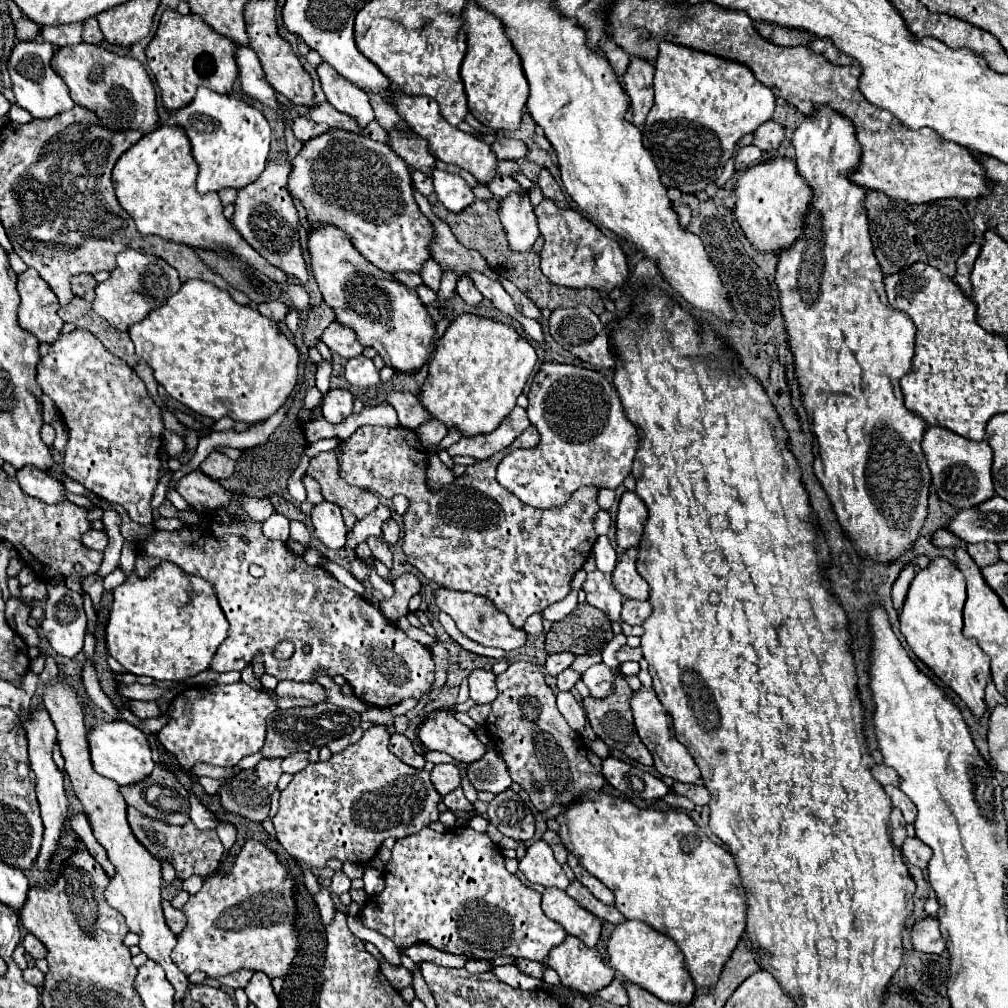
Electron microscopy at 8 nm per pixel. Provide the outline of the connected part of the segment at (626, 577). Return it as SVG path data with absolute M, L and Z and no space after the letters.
M637 548L625 550L613 570L613 584L625 598L647 600L649 598L649 584L637 572L635 562L637 562Z

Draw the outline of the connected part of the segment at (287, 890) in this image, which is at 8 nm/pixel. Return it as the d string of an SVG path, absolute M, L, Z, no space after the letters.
M247 840L237 862L229 876L207 876L203 888L193 894L181 908L187 916L187 926L181 936L177 936L177 946L173 948L173 962L183 974L193 974L195 970L205 972L209 978L229 976L241 968L259 970L267 976L285 976L295 954L297 938L293 930L295 922L295 900L293 900L293 882L287 874L287 868L279 864L277 856L263 846L261 842Z

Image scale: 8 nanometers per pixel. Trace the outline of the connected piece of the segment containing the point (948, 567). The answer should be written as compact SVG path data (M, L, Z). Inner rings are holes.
M933 558L927 568L919 570L909 586L907 598L903 602L899 622L901 634L915 652L915 656L925 662L947 686L951 686L961 700L979 718L985 712L983 692L991 678L989 658L971 638L963 636L963 606L965 606L965 578L955 568L955 564L945 558Z

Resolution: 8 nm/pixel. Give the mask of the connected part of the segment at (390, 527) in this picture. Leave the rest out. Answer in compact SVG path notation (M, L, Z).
M389 518L389 520L383 524L383 538L385 538L389 544L395 544L395 542L399 540L399 536L401 536L399 524L397 524L393 518Z

